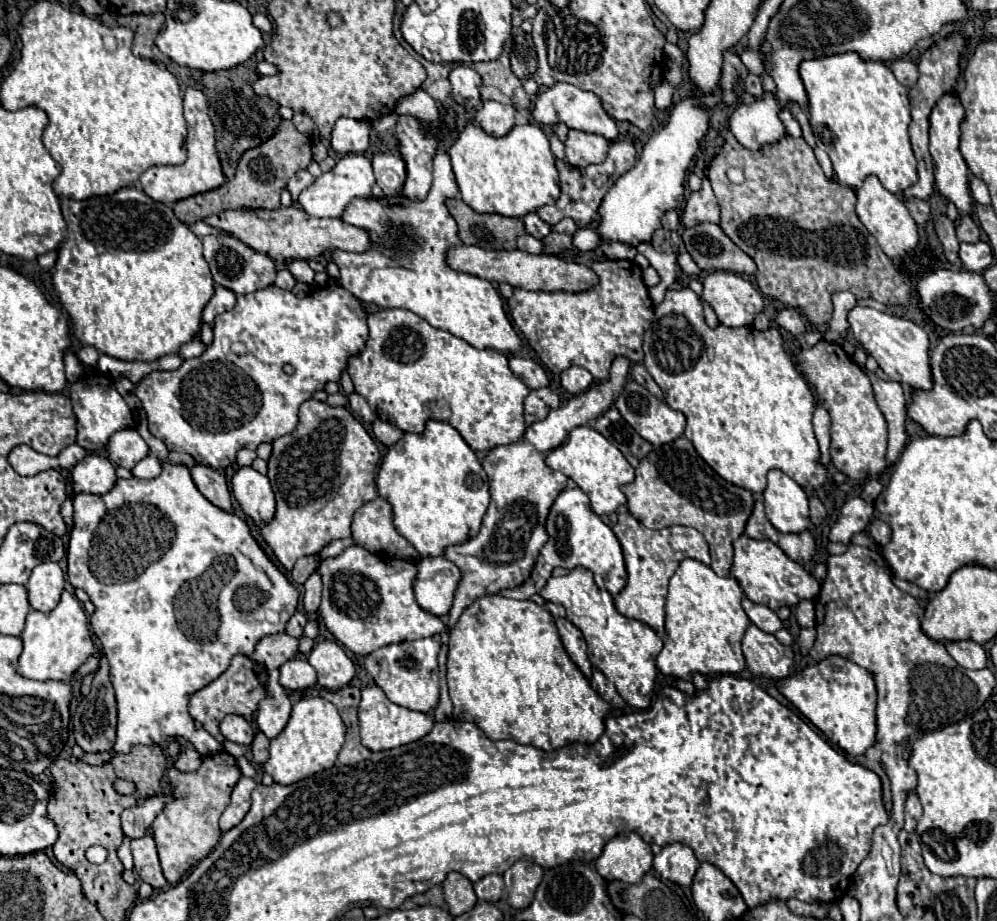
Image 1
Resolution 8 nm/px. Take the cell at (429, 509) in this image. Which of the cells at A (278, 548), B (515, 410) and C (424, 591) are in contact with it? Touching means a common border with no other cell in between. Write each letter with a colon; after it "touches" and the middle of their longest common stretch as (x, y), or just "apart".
A: touches (376, 476)
B: touches (449, 424)
C: touches (431, 556)

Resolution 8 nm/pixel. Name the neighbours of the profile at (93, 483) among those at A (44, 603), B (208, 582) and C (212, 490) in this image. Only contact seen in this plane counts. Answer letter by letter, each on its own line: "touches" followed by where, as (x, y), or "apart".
A: apart
B: touches (95, 493)
C: apart

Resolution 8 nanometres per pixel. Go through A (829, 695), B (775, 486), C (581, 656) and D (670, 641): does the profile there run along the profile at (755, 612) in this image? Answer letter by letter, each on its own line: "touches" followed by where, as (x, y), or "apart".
A: apart
B: apart
C: apart
D: touches (744, 610)

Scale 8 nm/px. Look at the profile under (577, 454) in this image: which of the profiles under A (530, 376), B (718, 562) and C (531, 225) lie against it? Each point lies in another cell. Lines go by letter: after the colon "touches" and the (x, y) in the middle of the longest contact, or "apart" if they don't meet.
A: apart
B: touches (626, 484)
C: apart

